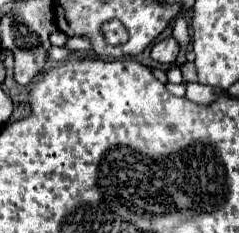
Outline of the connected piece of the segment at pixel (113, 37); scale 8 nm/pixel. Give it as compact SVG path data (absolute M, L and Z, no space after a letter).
M115 20L107 22L107 26L103 26L103 34L105 34L109 44L123 44L129 38L125 26L121 22L115 22Z

